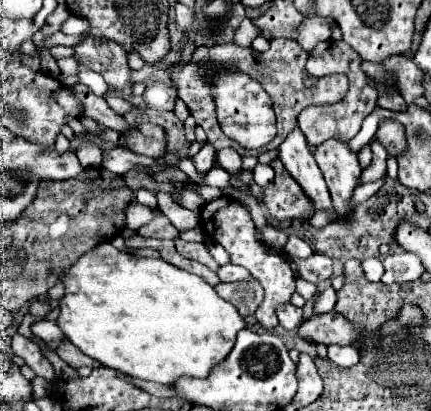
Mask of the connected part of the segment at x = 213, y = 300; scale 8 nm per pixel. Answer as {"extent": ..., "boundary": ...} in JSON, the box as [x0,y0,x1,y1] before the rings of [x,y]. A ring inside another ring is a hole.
{"extent":[57,242,247,386],"boundary":[[[109,242],[95,246],[95,250],[79,258],[61,280],[65,282],[65,296],[59,302],[61,314],[57,324],[63,334],[85,356],[133,378],[167,386],[173,386],[183,376],[207,378],[211,370],[229,356],[237,332],[247,328],[247,320],[239,316],[237,308],[221,300],[213,286],[207,286],[199,276],[179,270],[161,258],[123,254]]]}

